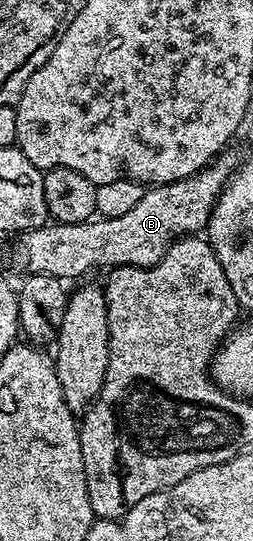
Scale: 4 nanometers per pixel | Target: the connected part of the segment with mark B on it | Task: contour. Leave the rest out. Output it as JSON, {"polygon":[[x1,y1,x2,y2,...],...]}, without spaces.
{"polygon":[[217,157,215,161,177,182,145,189,142,200,117,218,100,218,78,224,45,224,23,231,20,254,29,275,45,274,61,280,80,278,91,266,153,266,180,238,196,236,207,227,212,210,234,174,234,166]]}

